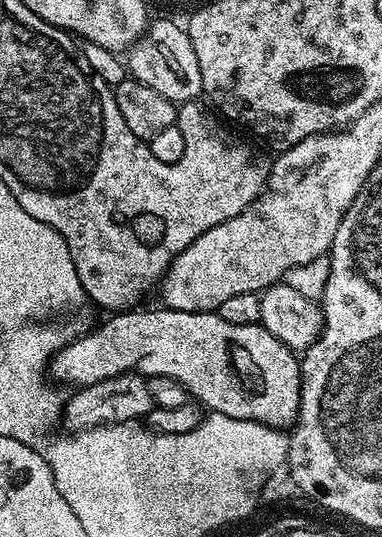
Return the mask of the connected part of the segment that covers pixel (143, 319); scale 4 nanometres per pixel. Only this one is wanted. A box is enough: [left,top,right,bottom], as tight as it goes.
[48,306,302,429]

